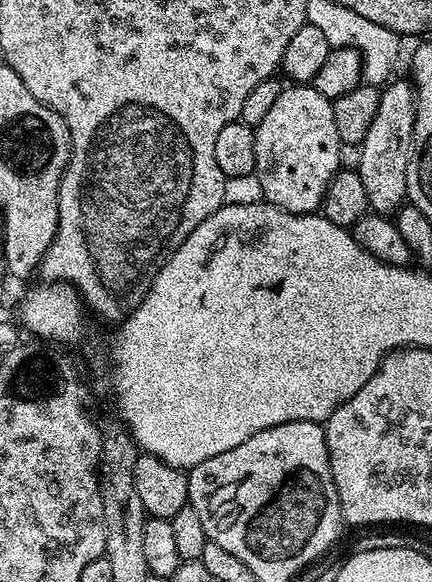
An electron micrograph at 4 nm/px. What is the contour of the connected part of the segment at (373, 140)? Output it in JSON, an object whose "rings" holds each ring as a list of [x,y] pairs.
{"rings":[[[408,80],[390,81],[381,91],[375,116],[360,143],[361,164],[358,171],[365,187],[368,207],[374,212],[390,215],[401,208],[407,195],[408,164],[413,144],[415,93]]]}

